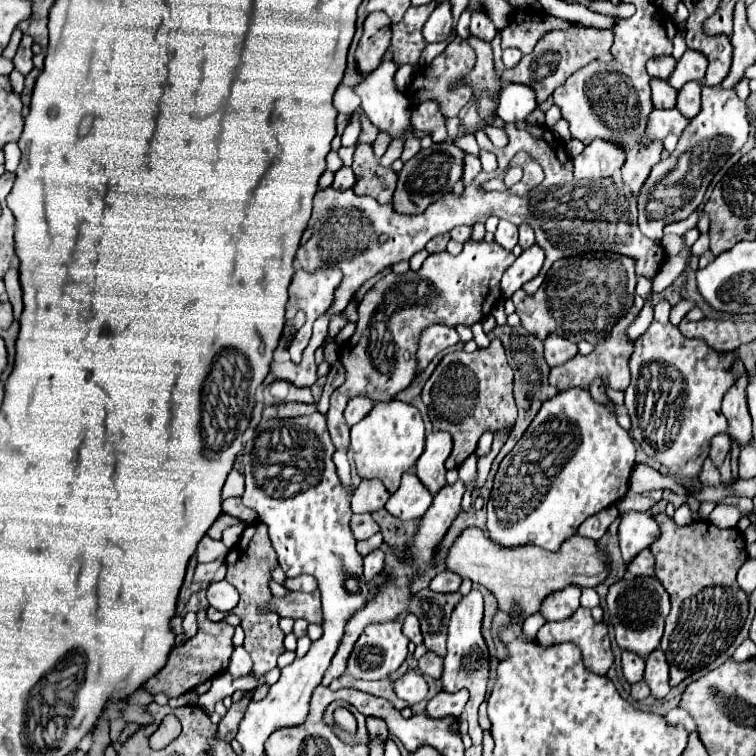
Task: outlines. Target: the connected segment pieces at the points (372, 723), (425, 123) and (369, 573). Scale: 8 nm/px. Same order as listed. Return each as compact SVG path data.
M367 717L366 718L366 726L369 731L369 737L380 737L382 741L388 737L388 729L386 723L380 719L375 717Z
M422 101L416 107L412 107L412 121L414 127L420 131L432 131L432 139L434 143L446 141L448 133L446 133L446 117L440 111L438 101Z
M376 549L370 555L364 557L364 577L366 581L372 581L378 573L382 573L384 569L384 551Z

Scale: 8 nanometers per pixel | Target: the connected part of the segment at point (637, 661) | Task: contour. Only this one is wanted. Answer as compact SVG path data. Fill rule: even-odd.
M622 651L622 671L628 683L638 683L644 677L644 659L636 653Z

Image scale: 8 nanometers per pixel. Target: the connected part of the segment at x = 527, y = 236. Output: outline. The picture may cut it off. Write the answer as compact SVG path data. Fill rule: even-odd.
M522 223L522 225L520 225L520 239L518 239L518 245L520 245L522 249L528 249L528 247L532 247L534 243L536 243L536 239L534 239L534 229L532 229L530 225Z

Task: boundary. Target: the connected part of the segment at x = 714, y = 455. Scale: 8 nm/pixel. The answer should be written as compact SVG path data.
M720 433L712 439L712 449L710 449L710 459L716 467L720 467L724 463L724 459L730 453L730 437L726 433Z

